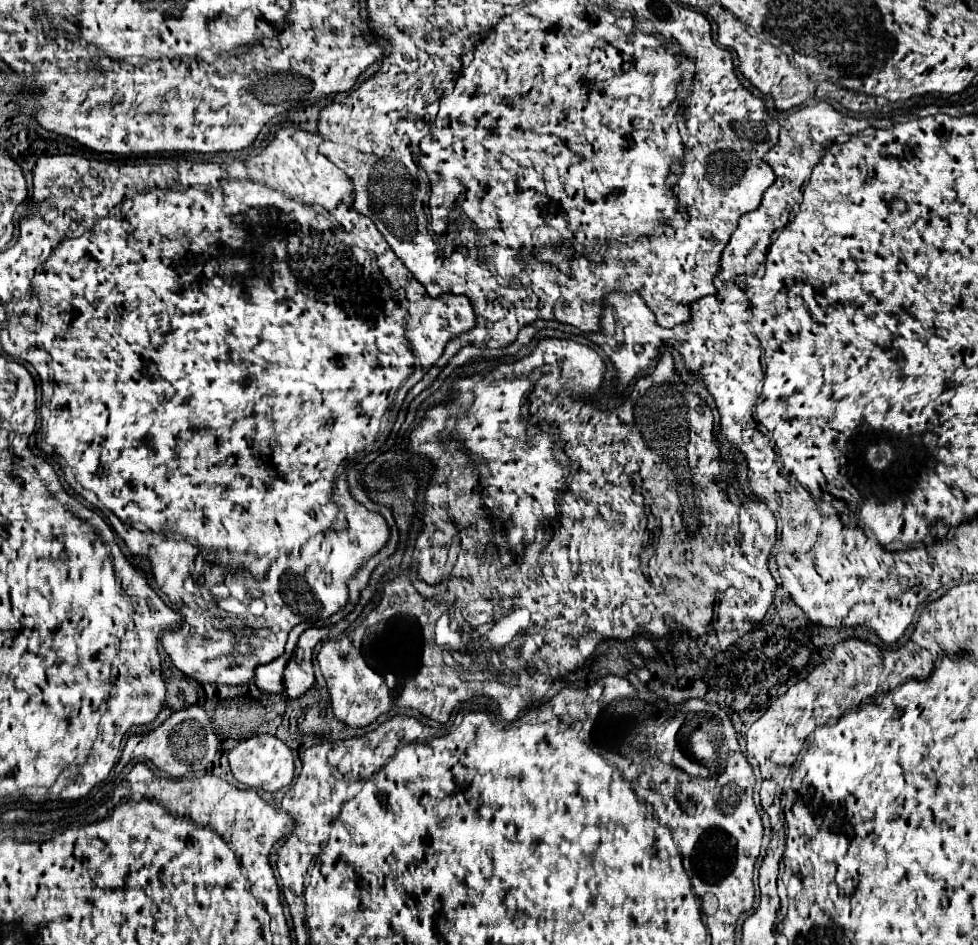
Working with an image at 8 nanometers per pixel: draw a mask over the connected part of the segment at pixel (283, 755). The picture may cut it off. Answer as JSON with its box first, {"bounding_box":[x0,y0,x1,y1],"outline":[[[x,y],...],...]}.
{"bounding_box":[228,735,296,791],"outline":[[[256,735],[252,739],[240,741],[228,753],[228,763],[230,763],[234,777],[240,783],[244,783],[246,787],[264,789],[264,791],[278,791],[280,787],[290,785],[294,779],[294,771],[296,771],[292,749],[274,735]]]}

